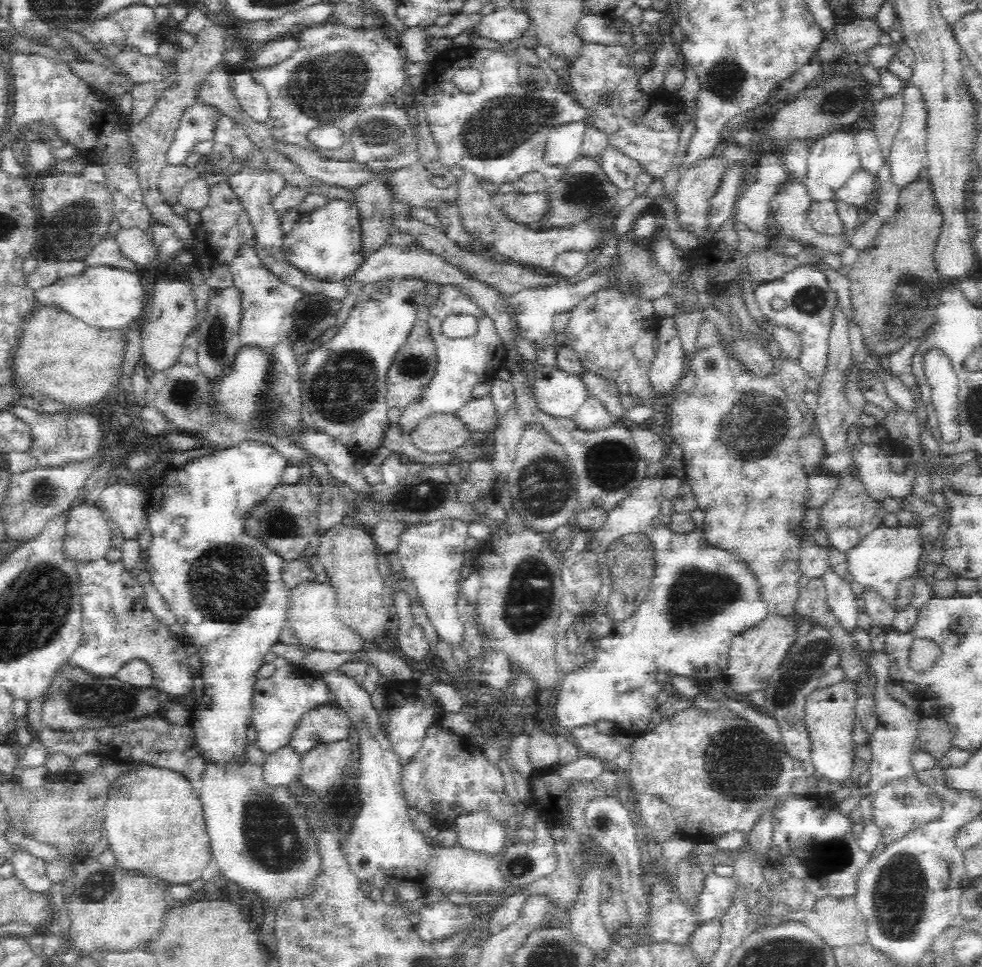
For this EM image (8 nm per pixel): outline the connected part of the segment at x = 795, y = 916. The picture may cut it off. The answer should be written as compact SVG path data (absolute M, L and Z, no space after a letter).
M824 897L810 910L791 912L790 918L813 930L832 948L865 942L865 920L855 898Z

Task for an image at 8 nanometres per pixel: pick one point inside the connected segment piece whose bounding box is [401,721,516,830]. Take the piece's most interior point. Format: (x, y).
(448, 776)

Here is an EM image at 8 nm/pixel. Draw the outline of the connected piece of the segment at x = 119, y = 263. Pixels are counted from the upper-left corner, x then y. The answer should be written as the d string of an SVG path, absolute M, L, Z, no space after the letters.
M106 232L100 242L91 249L84 258L84 265L110 265L115 268L137 272L138 267L132 260L126 258L117 240L117 233Z

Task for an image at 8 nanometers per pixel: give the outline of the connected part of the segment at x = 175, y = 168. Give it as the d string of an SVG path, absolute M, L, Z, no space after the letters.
M185 163L165 166L157 182L163 200L171 207L179 204L182 187L190 180L196 180L201 176L202 174L198 173L194 167L188 167Z

